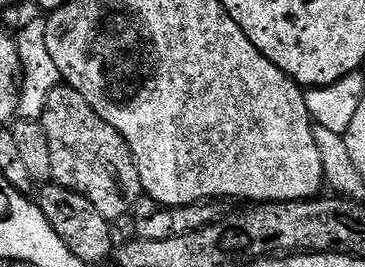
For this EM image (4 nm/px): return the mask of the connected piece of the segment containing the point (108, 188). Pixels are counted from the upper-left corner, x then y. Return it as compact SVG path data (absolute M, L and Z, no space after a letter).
M61 83L50 91L39 123L46 131L46 143L50 143L50 167L55 184L78 191L78 195L90 199L109 219L133 212L132 204L144 193L134 155L126 139L98 116L74 87Z

